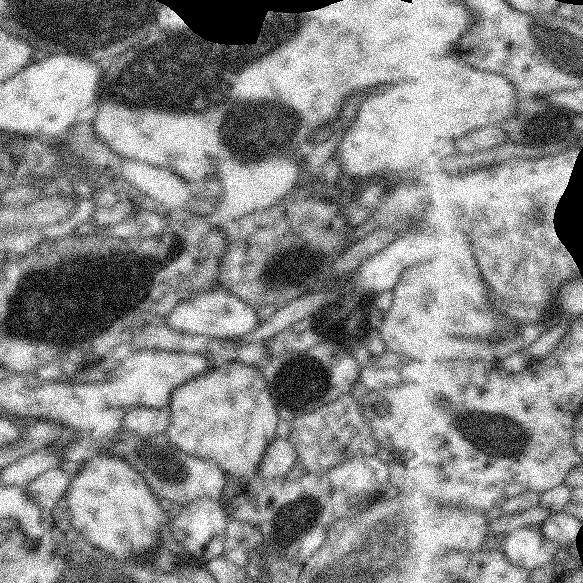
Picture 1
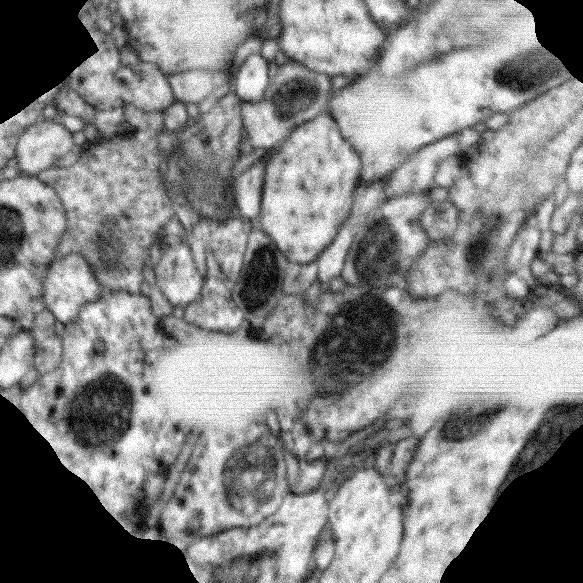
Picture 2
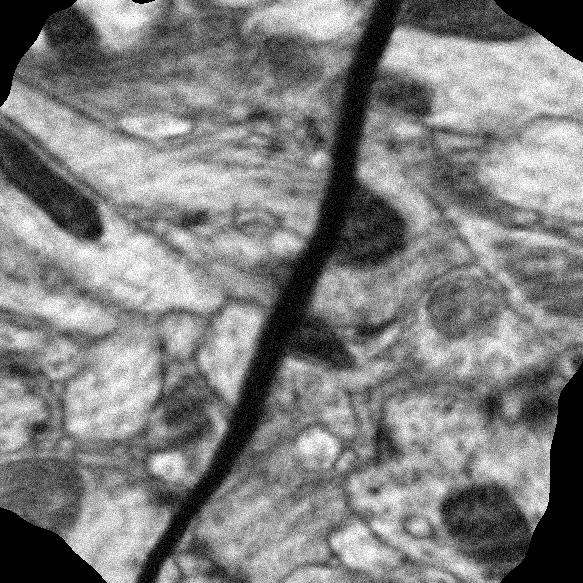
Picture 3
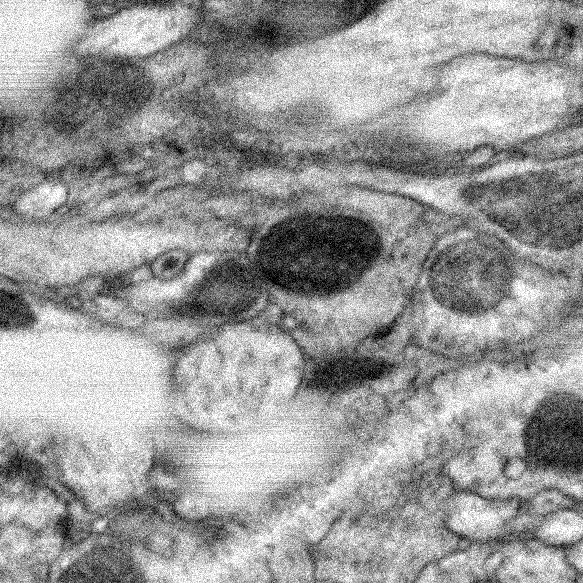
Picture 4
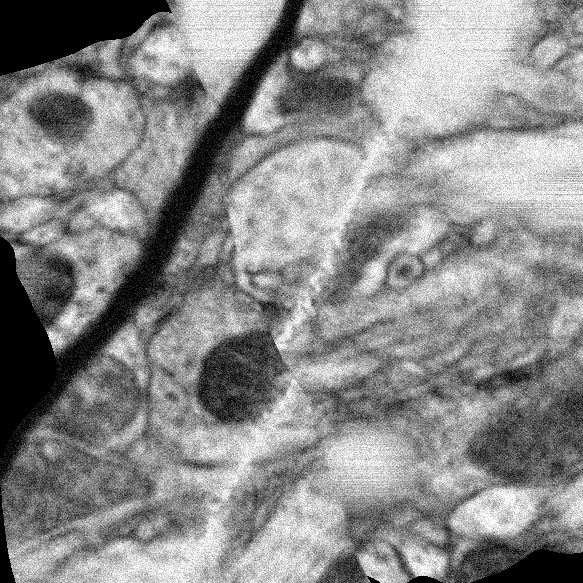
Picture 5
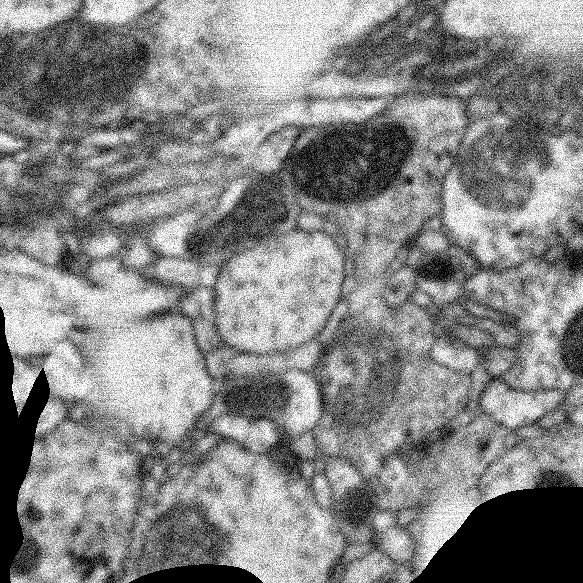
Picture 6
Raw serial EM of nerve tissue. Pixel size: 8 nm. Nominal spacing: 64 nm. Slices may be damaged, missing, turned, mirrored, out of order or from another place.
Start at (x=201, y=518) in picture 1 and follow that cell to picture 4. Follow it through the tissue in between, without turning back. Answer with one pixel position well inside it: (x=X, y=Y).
(x=191, y=504)

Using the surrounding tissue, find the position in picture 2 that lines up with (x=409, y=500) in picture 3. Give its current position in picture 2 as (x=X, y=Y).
(x=121, y=345)

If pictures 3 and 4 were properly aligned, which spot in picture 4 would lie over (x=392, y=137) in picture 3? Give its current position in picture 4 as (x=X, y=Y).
(x=317, y=155)

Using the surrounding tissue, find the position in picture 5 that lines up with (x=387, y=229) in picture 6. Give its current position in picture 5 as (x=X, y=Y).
(x=197, y=315)

